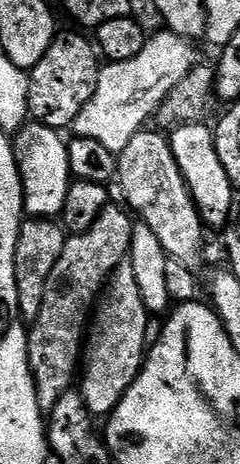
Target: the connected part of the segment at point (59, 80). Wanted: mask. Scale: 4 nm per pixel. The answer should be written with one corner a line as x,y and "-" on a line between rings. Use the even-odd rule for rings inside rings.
61,30
56,36
56,40
46,49
46,57
34,65
28,77
28,114
35,122
44,126
50,126
57,129
71,128
72,123
82,113
82,105
94,97
94,89
98,85
98,77
102,66
101,56
94,46
93,40
88,39
79,30
64,31

